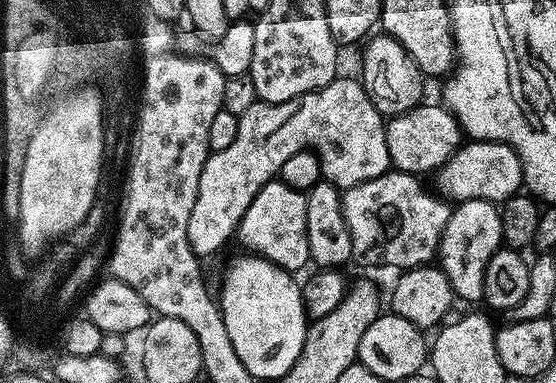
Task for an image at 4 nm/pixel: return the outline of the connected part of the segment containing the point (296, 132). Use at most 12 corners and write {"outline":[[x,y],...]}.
{"outline":[[358,78],[257,101],[211,151],[187,236],[217,254],[304,148],[346,189],[392,170]]}

